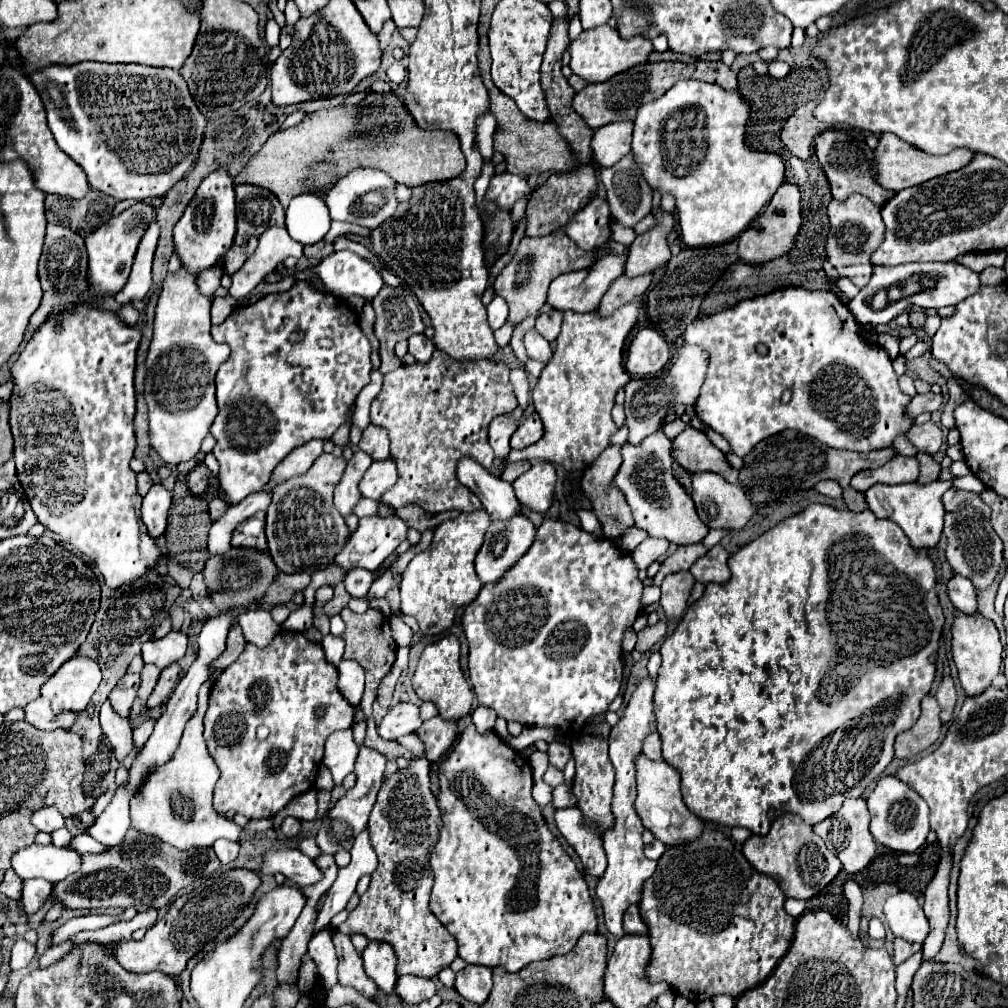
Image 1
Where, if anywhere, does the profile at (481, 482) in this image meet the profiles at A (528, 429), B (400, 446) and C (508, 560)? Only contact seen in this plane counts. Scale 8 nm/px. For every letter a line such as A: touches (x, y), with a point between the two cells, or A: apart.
A: apart
B: touches (466, 485)
C: touches (506, 519)

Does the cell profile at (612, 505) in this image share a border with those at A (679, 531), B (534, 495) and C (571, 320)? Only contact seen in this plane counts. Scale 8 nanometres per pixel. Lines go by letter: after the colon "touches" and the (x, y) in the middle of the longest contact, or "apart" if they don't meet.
A: touches (621, 489)
B: apart
C: touches (586, 469)

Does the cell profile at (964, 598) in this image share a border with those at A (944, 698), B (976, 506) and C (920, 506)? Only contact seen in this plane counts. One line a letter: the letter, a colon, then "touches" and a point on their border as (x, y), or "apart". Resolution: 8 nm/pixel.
A: apart
B: touches (968, 579)
C: apart

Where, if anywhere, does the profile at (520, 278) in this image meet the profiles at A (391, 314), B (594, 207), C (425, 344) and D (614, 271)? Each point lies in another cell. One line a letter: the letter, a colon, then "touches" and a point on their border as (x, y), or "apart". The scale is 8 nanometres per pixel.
A: apart
B: touches (575, 243)
C: apart
D: touches (565, 273)

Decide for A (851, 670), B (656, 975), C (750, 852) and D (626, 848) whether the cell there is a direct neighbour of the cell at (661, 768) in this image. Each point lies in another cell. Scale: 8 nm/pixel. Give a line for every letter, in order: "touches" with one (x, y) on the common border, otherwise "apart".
A: touches (681, 793)
B: touches (688, 842)
C: apart
D: touches (636, 794)

